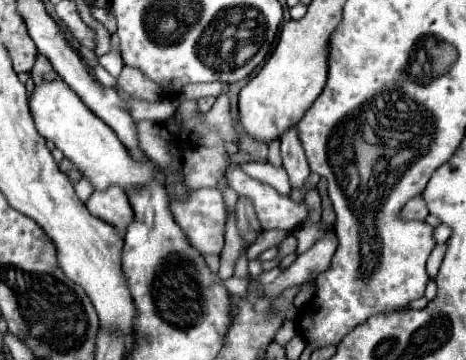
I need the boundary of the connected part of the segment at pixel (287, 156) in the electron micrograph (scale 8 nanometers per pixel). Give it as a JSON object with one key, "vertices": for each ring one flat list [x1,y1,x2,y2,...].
{"vertices":[[296,126,288,128,280,136,280,140,282,140,282,164,290,176,290,184,292,184,292,188,300,188,306,182,310,168,308,168,306,154,302,150,302,142,298,138]]}

